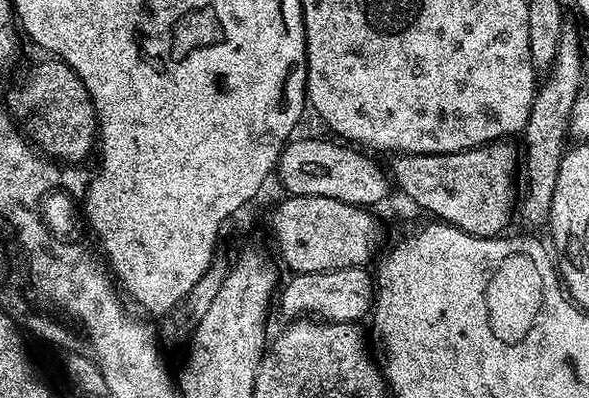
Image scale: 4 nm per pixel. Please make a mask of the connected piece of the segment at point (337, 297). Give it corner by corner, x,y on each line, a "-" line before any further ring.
361,266
341,268
333,272
296,274
290,280
292,282
287,287
284,285
277,294
277,310
280,310
287,320
310,316
316,320
358,323
359,318
368,317
375,300
372,275

